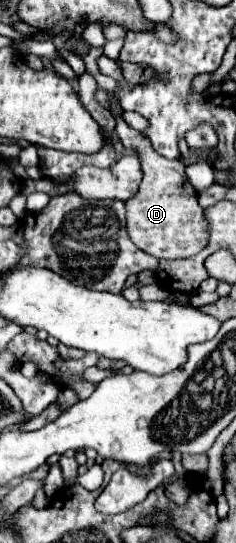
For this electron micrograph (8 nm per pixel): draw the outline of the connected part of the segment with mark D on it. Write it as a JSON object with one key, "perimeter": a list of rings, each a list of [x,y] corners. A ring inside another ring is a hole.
{"perimeter":[[[120,115],[116,117],[116,135],[124,147],[138,151],[144,171],[138,193],[132,199],[126,199],[126,229],[134,245],[158,259],[188,259],[200,253],[208,245],[210,229],[204,209],[198,205],[198,193],[184,173],[184,165],[178,159],[170,161],[160,157],[150,141],[142,137],[140,131],[128,127]]]}

